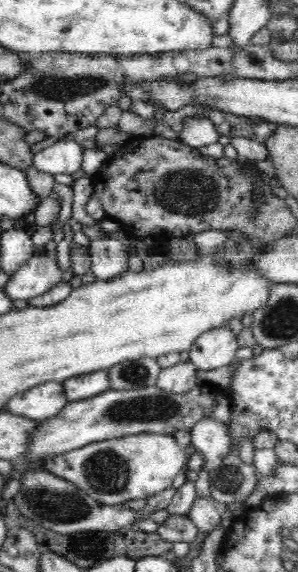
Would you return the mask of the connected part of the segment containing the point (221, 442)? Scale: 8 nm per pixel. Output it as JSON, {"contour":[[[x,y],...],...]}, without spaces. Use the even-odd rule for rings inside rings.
{"contour":[[[213,418],[199,420],[190,430],[190,449],[204,457],[202,470],[213,473],[230,451],[230,435],[225,423]]]}

